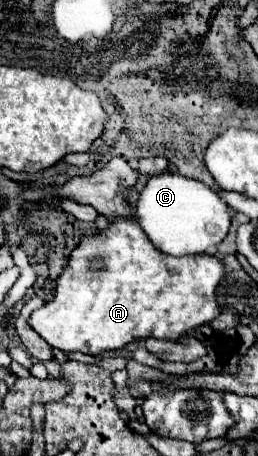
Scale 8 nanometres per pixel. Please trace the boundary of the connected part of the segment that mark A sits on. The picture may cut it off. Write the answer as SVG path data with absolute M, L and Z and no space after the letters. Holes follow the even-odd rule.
M118 217L108 223L104 231L96 231L80 239L78 247L72 251L68 267L56 281L56 297L42 309L34 311L28 323L48 345L60 351L80 351L88 355L120 349L138 337L178 339L190 329L210 323L214 317L218 317L220 309L216 305L216 287L224 275L226 267L216 255L166 255L156 251L138 219ZM98 263L104 263L104 269L98 269Z

